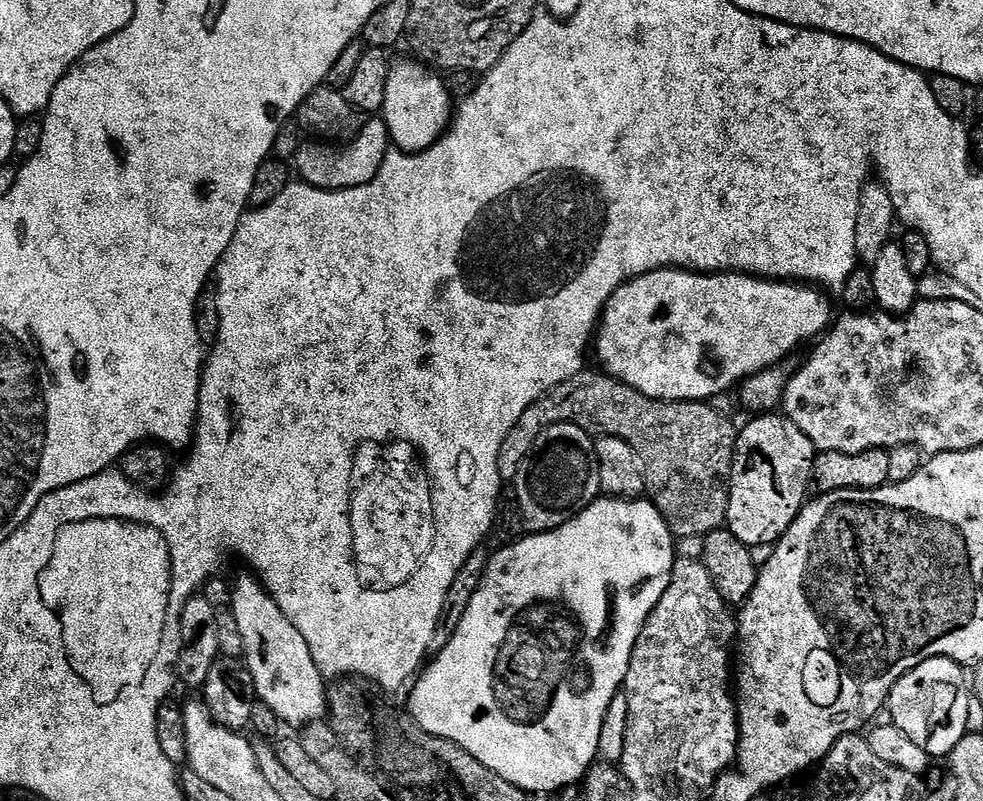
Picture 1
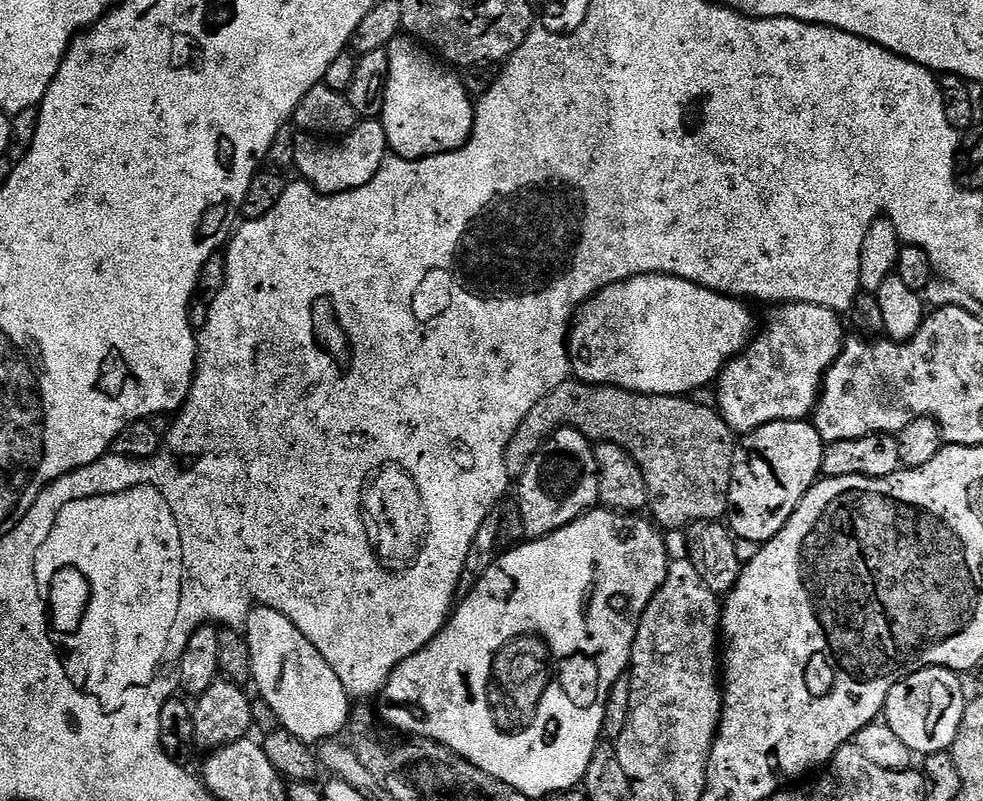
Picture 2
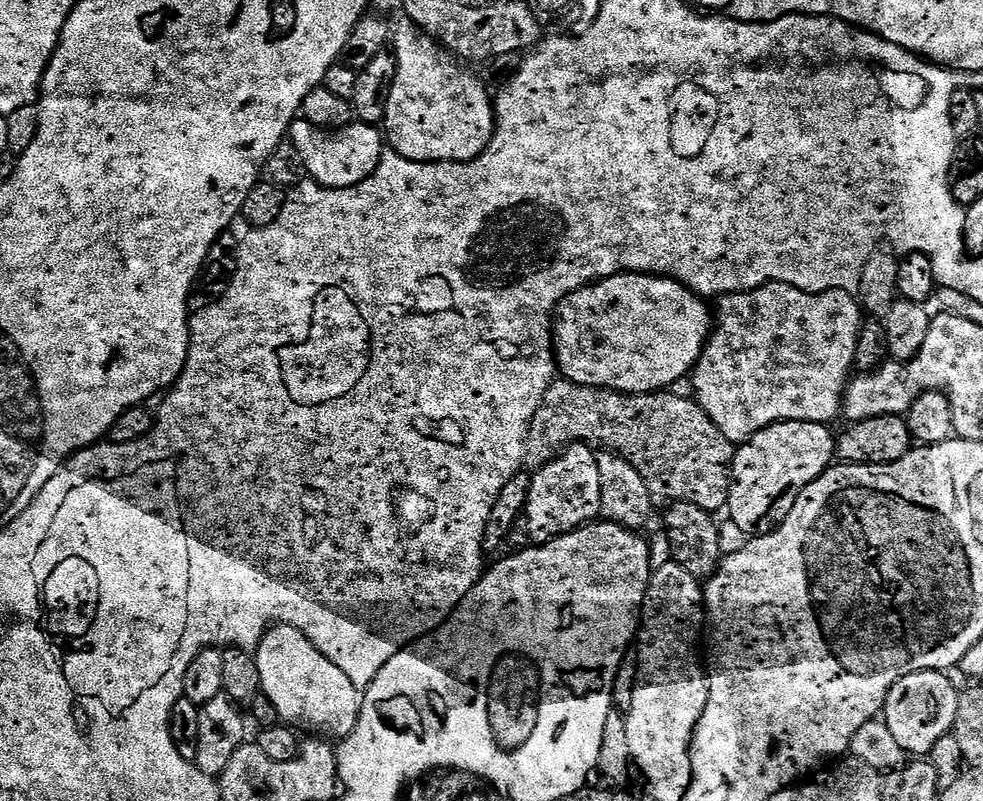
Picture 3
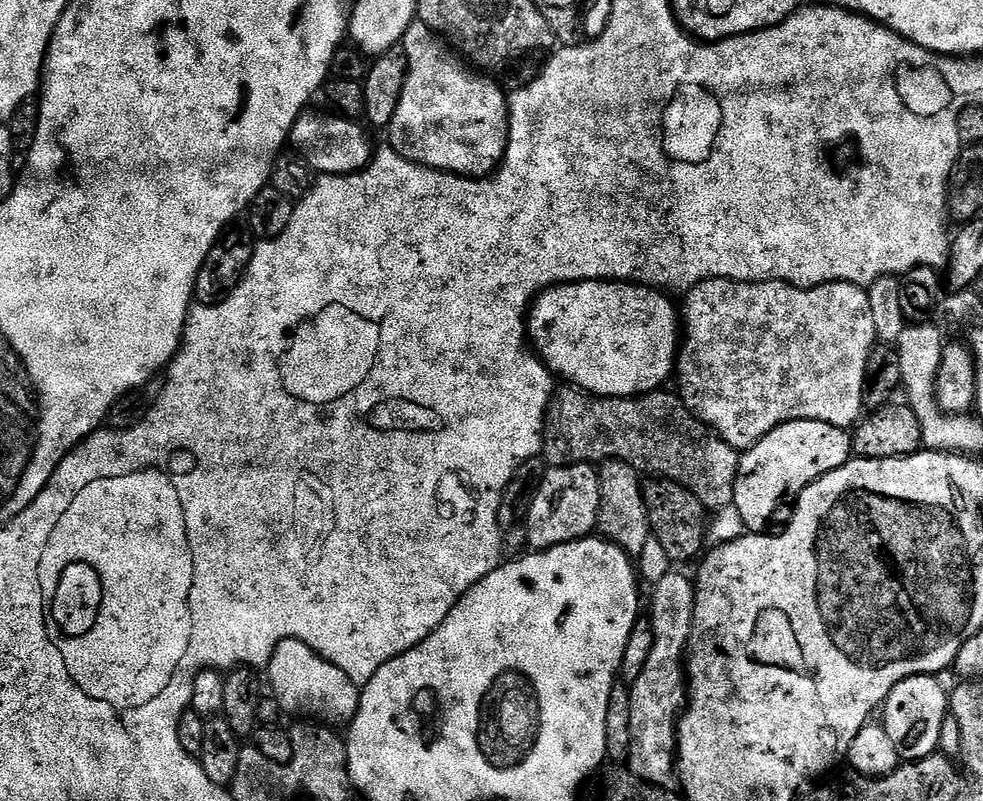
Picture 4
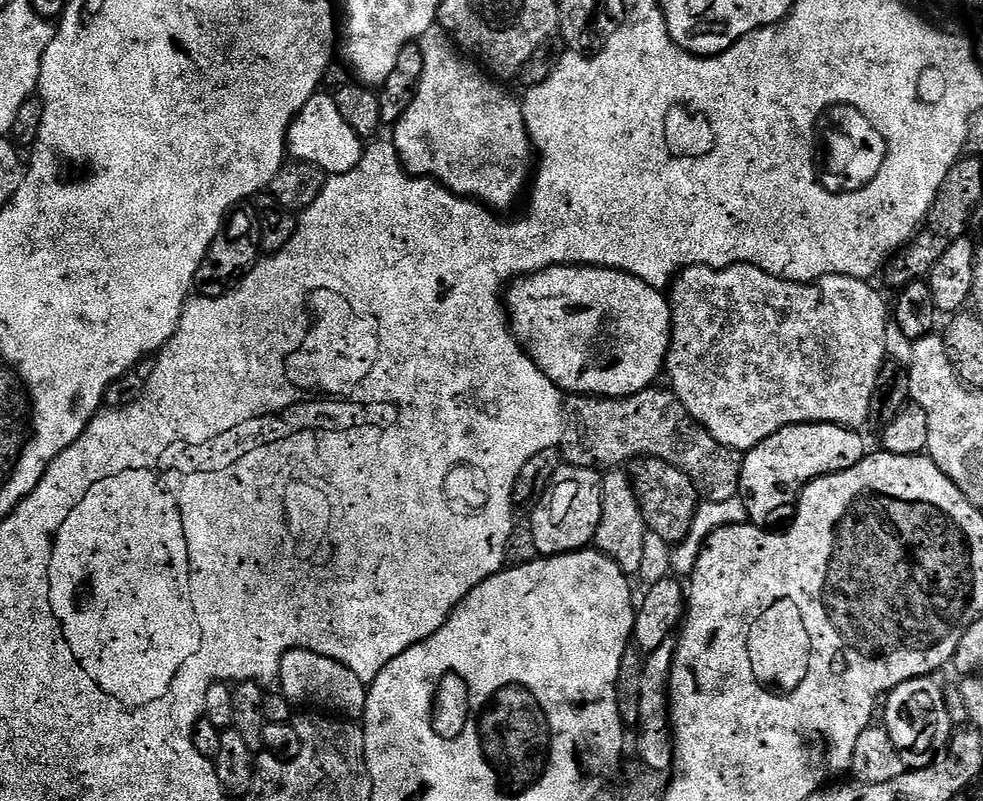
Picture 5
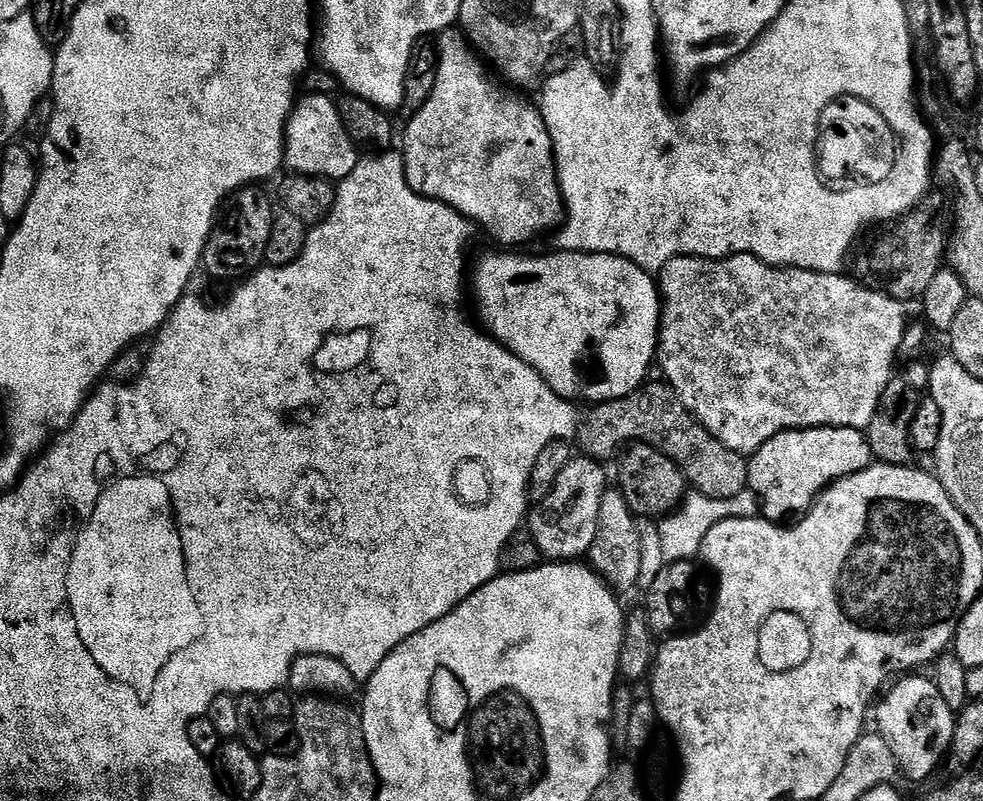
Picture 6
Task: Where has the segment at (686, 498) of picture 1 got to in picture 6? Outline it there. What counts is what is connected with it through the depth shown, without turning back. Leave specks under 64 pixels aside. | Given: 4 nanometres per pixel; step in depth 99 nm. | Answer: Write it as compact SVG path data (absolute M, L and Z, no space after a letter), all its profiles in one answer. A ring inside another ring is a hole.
M645 383L617 400L591 405L588 417L578 424L581 453L597 462L604 462L624 443L648 444L660 456L669 456L684 471L684 479L695 491L710 498L734 498L748 488L748 460L740 452L730 450L697 421L692 412L676 396L667 383ZM628 440L628 441L627 441Z

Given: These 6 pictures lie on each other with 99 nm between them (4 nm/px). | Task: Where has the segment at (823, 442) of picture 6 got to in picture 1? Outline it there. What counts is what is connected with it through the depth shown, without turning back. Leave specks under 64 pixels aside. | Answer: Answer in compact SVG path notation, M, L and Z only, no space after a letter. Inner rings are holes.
M783 414L757 415L745 428L739 429L732 459L732 479L728 482L726 521L728 531L734 534L734 538L738 538L738 542L747 544L749 548L763 544L775 545L786 534L786 530L796 521L796 516L806 503L808 488L810 492L812 463L817 455L810 438L806 438L806 434L802 434L802 430L798 430L798 426L794 426L794 422L790 422Z

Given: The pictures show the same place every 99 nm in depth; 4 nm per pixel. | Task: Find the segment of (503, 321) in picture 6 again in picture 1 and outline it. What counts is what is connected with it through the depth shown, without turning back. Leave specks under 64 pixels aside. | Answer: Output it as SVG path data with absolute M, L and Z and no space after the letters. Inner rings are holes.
M660 268L656 272L648 272L645 276L640 276L636 280L629 280L623 284L604 307L602 323L598 328L598 335L594 340L594 352L600 355L603 371L613 376L616 380L621 380L624 384L629 384L634 390L646 394L655 400L694 400L697 402L707 402L712 395L732 392L741 382L748 377L758 374L767 368L775 368L781 363L783 356L788 356L799 344L804 344L807 340L815 341L829 327L833 319L832 308L828 305L829 297L823 291L809 286L803 282L785 282L783 280L769 280L767 278L757 278L742 272L713 272L711 274L701 274L689 272L682 268Z

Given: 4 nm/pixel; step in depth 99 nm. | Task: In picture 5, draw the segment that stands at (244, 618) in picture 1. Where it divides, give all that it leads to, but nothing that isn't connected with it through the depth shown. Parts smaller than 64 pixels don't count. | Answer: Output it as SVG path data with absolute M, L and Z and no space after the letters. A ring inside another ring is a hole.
M291 648L284 655L278 677L278 688L293 705L308 704L304 706L331 710L348 718L363 717L364 703L368 697L366 685L358 678L354 678L354 674L350 674L345 664L339 664L334 662L334 658L314 654L305 648Z

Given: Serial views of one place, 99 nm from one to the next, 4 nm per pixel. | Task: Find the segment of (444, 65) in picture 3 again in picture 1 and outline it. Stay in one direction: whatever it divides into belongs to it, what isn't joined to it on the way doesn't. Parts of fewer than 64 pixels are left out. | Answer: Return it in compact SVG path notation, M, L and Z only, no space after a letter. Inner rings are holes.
M393 59L390 66L390 78L386 78L386 102L382 109L382 119L388 127L388 139L401 152L425 152L434 146L440 137L448 131L454 115L454 100L448 93L448 88L439 80L437 73L431 67L425 66L419 59L412 60Z

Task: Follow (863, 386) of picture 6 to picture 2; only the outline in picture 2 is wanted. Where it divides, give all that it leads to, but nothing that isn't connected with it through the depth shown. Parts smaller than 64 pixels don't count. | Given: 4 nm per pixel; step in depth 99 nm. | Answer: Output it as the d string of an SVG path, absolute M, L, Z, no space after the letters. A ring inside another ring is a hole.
M781 303L768 316L764 329L757 331L748 341L747 348L739 352L720 373L714 389L720 417L731 426L733 433L747 434L779 420L808 420L816 410L816 400L820 396L820 385L828 367L844 349L846 324L841 313L826 306L813 304Z

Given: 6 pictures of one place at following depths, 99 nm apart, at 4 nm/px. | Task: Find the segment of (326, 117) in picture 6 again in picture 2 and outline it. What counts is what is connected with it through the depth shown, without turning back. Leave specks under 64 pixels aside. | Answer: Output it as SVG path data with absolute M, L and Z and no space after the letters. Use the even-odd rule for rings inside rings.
M361 119L349 136L329 142L307 134L297 135L294 146L294 168L317 192L331 194L358 190L378 174L382 162L390 155L386 128L379 119Z

